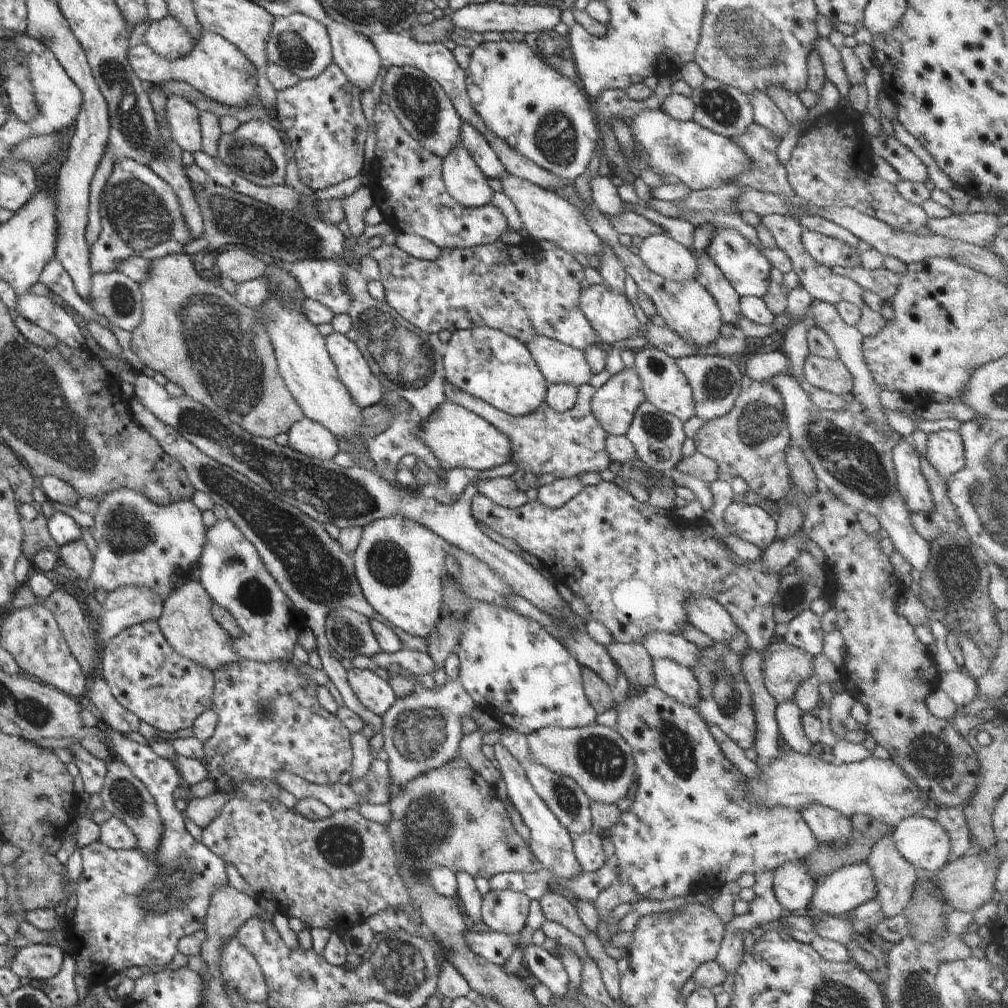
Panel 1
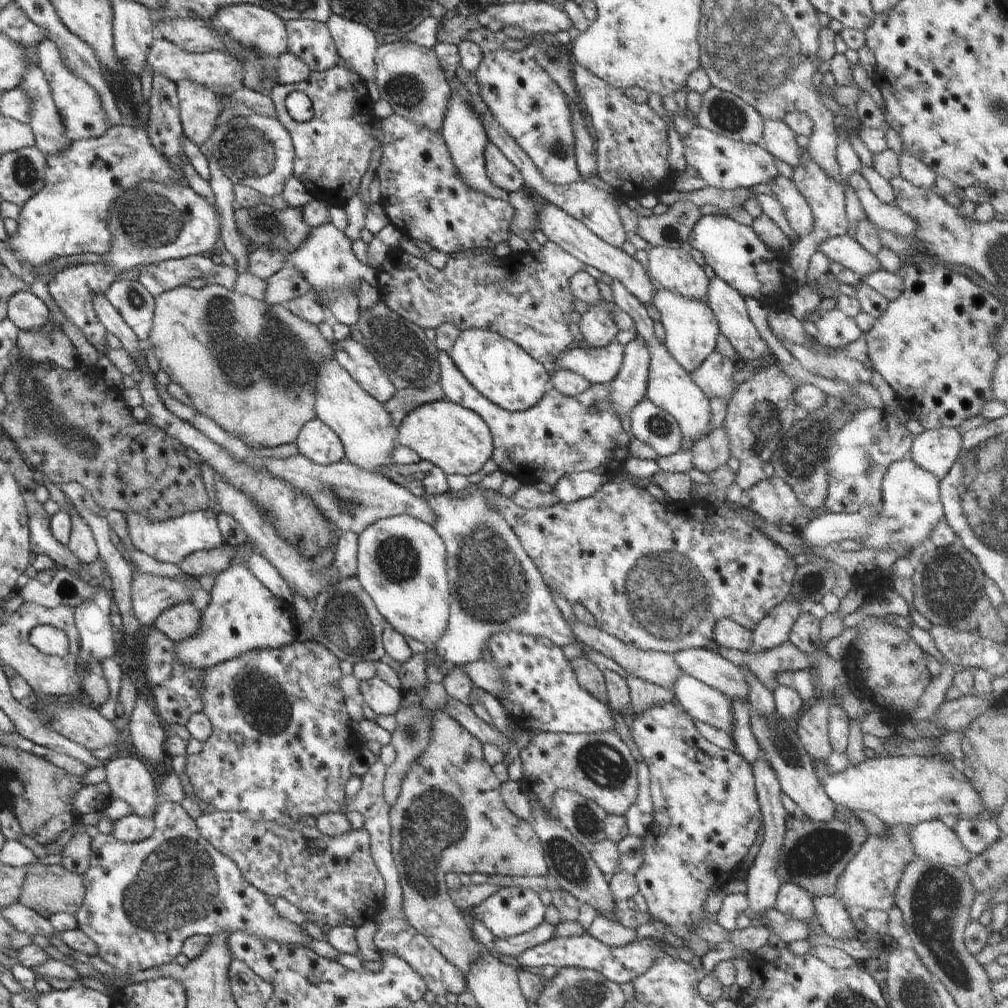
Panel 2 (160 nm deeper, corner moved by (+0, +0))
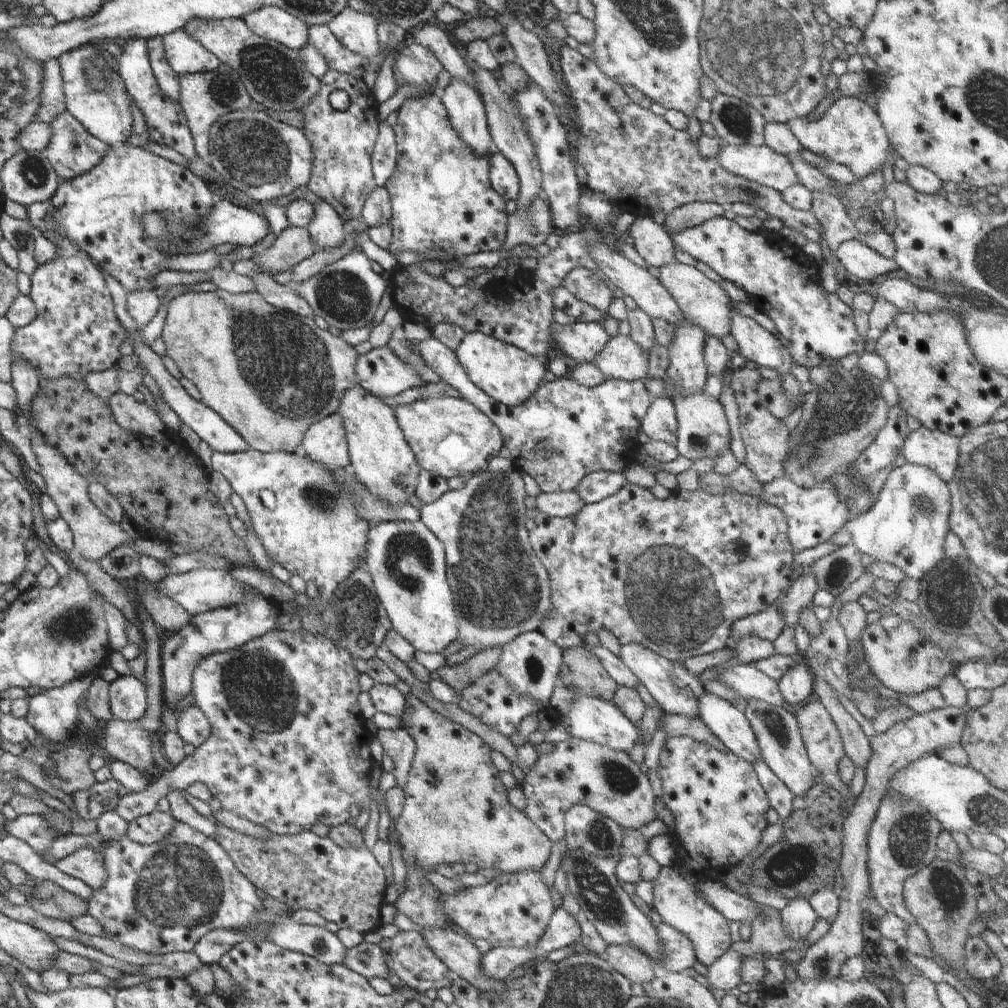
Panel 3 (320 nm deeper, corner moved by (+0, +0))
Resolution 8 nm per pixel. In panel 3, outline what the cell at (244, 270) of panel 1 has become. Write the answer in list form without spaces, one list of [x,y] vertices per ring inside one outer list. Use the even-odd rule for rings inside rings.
[[[290,225],[279,234],[270,248],[251,259],[260,268],[265,267],[276,274],[290,270],[315,252],[315,242],[308,229]]]

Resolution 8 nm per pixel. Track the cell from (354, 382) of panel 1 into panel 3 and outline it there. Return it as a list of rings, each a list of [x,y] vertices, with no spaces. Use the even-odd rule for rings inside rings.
[[[374,347],[366,355],[359,355],[355,373],[358,386],[374,396],[396,396],[413,386],[427,382],[416,367],[401,361],[389,347]]]

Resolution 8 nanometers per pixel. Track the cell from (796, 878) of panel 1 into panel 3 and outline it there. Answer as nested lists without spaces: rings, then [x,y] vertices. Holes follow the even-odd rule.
[[[790,899],[780,914],[784,932],[795,941],[806,940],[806,934],[818,921],[818,914],[807,899]]]

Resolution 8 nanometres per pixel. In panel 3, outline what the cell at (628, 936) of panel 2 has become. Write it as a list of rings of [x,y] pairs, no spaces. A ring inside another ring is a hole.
[[[608,945],[606,952],[606,960],[631,983],[644,986],[658,976],[655,964],[634,947]]]

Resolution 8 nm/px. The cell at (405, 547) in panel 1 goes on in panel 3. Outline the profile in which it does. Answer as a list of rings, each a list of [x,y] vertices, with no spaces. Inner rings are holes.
[[[420,519],[416,522],[382,521],[372,524],[367,534],[364,562],[393,629],[416,650],[442,654],[457,639],[457,613],[446,576],[445,548],[442,541]]]

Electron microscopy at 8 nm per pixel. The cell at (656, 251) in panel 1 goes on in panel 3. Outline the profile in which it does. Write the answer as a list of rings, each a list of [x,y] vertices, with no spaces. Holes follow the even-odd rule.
[[[683,263],[663,265],[659,268],[658,280],[674,297],[675,303],[680,307],[686,319],[693,321],[706,335],[719,339],[731,333],[732,300],[720,285],[706,277],[696,267]]]

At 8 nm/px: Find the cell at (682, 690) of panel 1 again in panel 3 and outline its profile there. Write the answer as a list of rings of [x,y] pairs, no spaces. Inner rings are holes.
[[[704,690],[699,698],[698,708],[702,722],[706,724],[720,740],[722,740],[726,745],[726,748],[728,748],[732,754],[749,762],[751,765],[754,765],[757,761],[764,761],[753,728],[750,726],[746,715],[741,711],[741,708],[734,707],[728,701],[718,698],[717,696],[708,693],[706,690]]]

